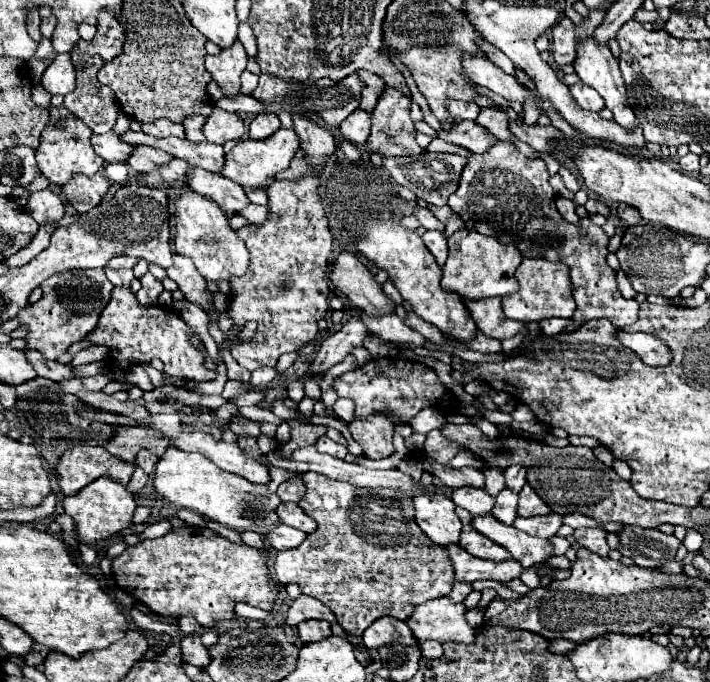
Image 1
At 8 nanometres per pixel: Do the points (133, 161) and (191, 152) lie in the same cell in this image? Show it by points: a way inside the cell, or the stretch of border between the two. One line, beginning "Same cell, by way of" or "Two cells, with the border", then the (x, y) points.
Two cells, with the border (133, 145), (141, 144), (142, 146), (154, 147), (158, 150), (166, 151), (167, 153), (169, 153), (169, 155), (172, 155), (172, 158)

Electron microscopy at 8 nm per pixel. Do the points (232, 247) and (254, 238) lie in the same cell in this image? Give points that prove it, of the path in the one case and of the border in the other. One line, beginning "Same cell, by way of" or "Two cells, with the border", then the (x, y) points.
Two cells, with the border (228, 281), (233, 277), (244, 275), (248, 271), (250, 263), (249, 250), (247, 249), (245, 242), (242, 242), (242, 239), (238, 238), (236, 230)

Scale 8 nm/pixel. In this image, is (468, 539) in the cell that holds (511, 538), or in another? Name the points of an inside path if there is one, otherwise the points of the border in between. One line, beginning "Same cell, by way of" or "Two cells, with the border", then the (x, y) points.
Two cells, with the border (473, 516), (471, 517), (471, 527), (475, 531), (481, 532), (481, 535), (484, 535), (487, 539), (493, 540), (495, 543), (505, 547), (514, 558)

